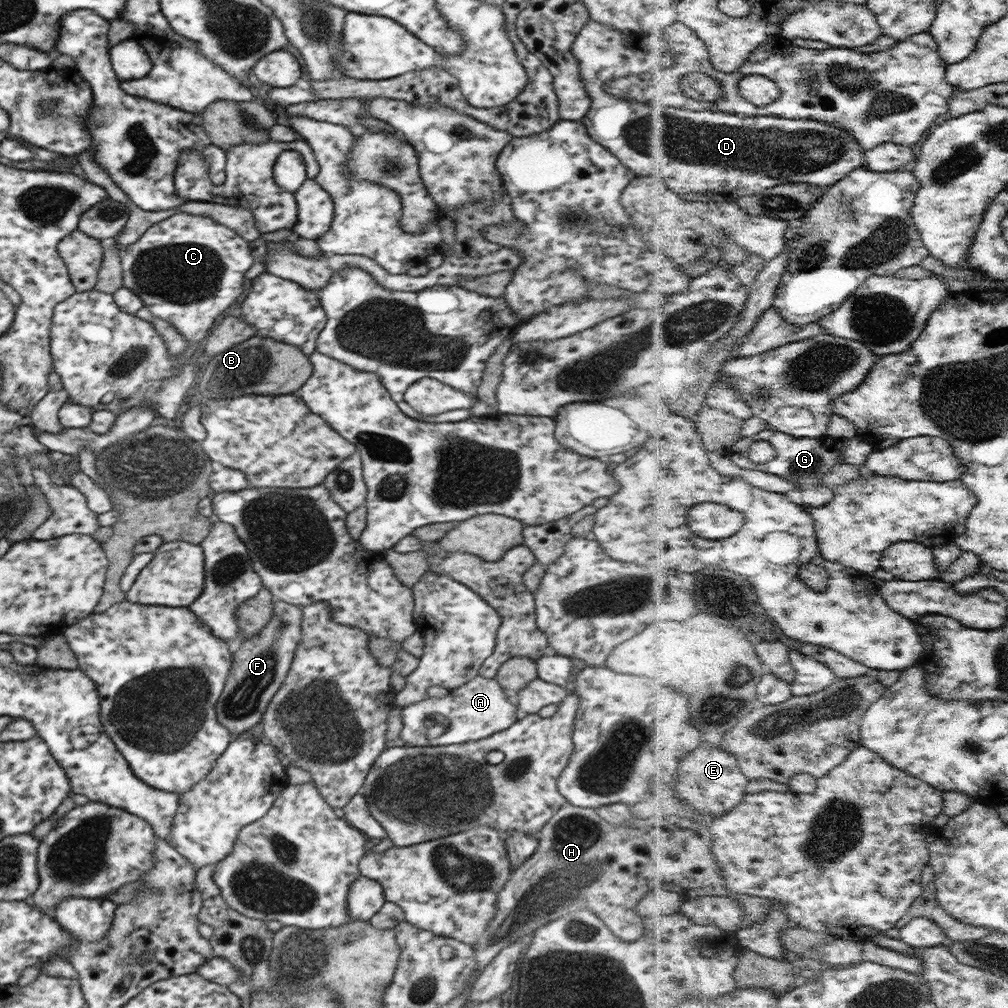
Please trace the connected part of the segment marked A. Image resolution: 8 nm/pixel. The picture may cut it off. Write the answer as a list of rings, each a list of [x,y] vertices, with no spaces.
[[[476,675],[466,684],[448,691],[443,698],[425,698],[401,707],[401,728],[399,731],[399,743],[407,747],[445,747],[453,744],[467,743],[481,740],[491,736],[494,732],[502,731],[511,726],[517,720],[516,705],[512,694],[503,689],[494,679],[485,679]]]

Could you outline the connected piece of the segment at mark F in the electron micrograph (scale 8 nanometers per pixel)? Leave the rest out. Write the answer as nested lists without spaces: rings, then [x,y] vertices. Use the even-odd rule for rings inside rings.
[[[275,598],[272,599],[272,602],[273,616],[269,618],[269,622],[260,628],[256,635],[241,642],[239,649],[232,653],[232,663],[227,677],[225,677],[223,690],[214,704],[216,721],[233,735],[249,731],[255,724],[259,723],[266,704],[271,700],[281,682],[285,680],[295,648],[300,642],[303,606],[287,604]]]

